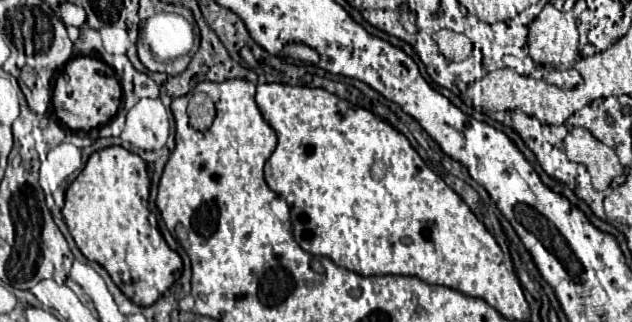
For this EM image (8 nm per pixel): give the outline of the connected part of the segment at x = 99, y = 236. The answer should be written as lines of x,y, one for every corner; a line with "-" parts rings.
120,146
104,148
100,152
94,152
84,170
78,174
78,178
68,186
65,193
64,220
76,246
80,252
92,260
98,262
112,278
112,282
138,306
152,306
180,276
182,272
182,258
168,248
166,240
162,238
160,230
150,226
148,222
148,192
134,192
134,184
128,190
126,182
122,180
122,166
120,166

